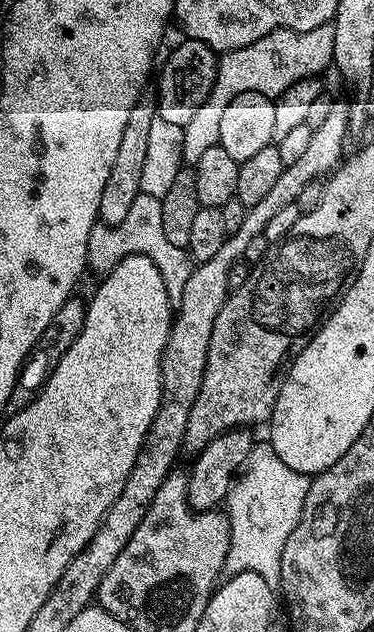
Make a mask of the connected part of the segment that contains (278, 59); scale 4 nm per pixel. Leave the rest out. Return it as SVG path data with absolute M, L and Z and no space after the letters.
M327 22L306 31L272 31L267 37L259 37L259 41L251 41L251 45L243 45L243 49L224 52L217 64L213 91L182 129L184 162L195 165L206 149L218 146L219 117L223 117L223 109L227 109L236 95L254 91L279 97L291 85L320 76L320 71L330 70L334 49L335 29L332 22Z

